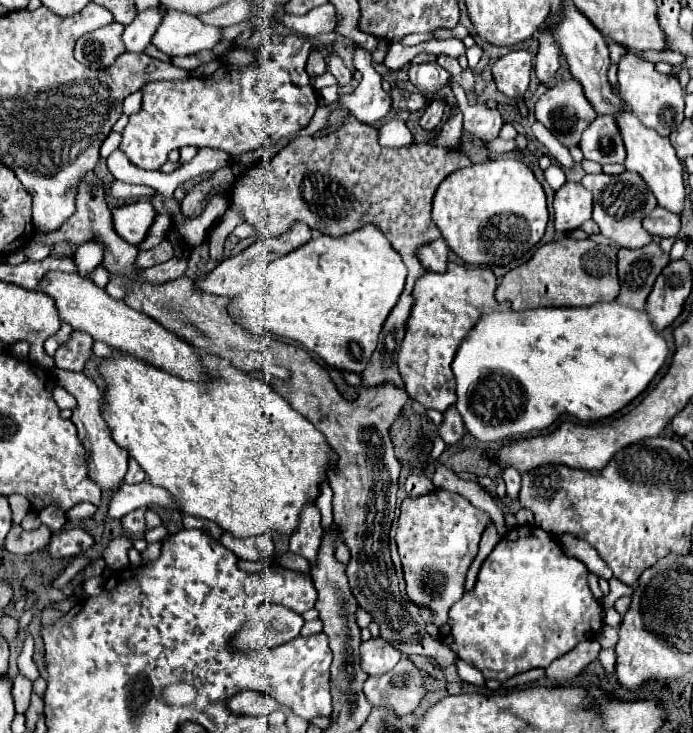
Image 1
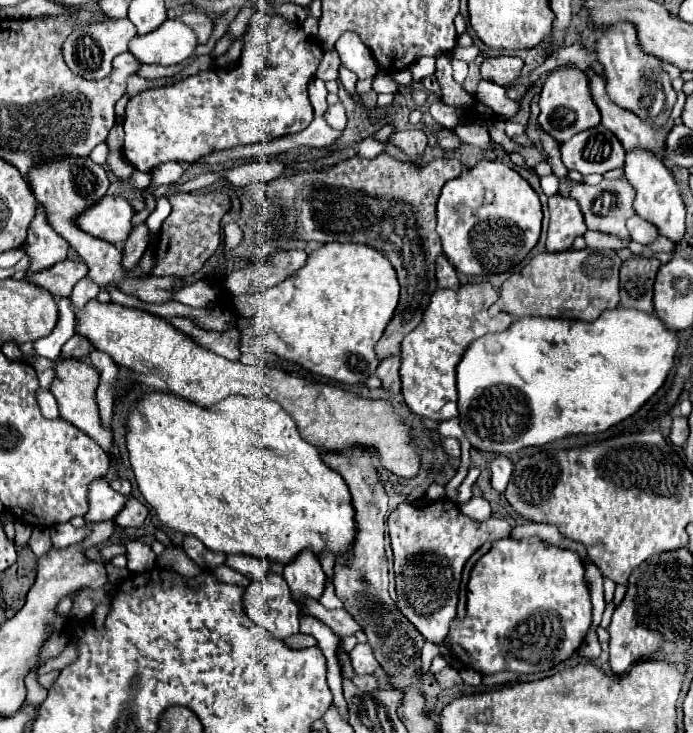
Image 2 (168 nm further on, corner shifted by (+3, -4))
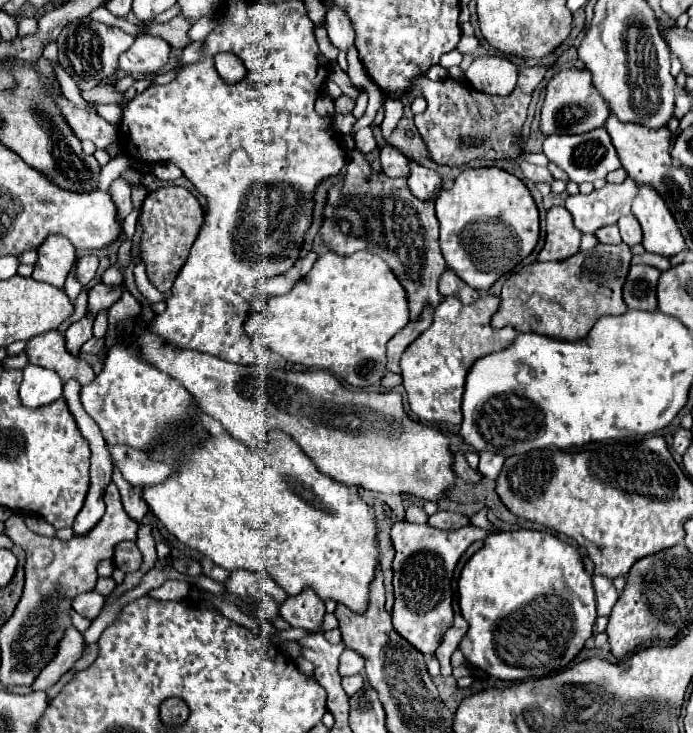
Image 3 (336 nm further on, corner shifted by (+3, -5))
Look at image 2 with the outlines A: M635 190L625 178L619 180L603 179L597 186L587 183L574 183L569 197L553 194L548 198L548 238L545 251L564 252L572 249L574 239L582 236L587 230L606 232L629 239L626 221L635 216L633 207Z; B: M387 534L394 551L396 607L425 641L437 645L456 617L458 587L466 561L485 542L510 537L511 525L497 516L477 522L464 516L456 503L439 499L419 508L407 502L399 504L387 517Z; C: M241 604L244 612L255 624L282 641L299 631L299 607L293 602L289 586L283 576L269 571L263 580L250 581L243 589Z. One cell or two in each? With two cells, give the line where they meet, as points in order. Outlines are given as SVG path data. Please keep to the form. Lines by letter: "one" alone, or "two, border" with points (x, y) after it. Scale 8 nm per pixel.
A: two, border (568, 197), (571, 197), (577, 203), (582, 214), (583, 223), (587, 229)
B: one
C: one

